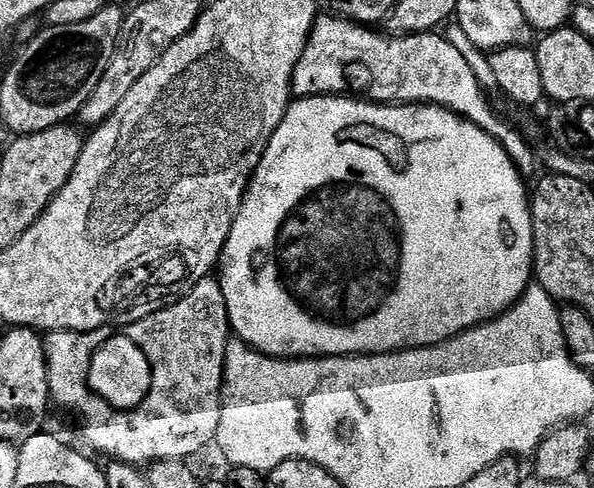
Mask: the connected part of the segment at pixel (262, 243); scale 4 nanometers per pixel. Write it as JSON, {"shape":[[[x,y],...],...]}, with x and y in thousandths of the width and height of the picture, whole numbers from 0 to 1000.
{"shape":[[[552,195],[549,199],[507,199],[492,205],[483,219],[483,232],[473,244],[460,285],[453,285],[453,301],[429,344],[423,375],[416,383],[416,398],[396,443],[392,465],[386,473],[386,490],[375,508],[375,523],[365,545],[365,574],[372,596],[379,605],[382,656],[389,660],[394,689],[411,699],[424,715],[448,723],[451,732],[471,736],[535,736],[540,732],[594,732],[599,727],[630,727],[633,723],[677,723],[682,715],[714,715],[724,707],[739,707],[768,691],[798,666],[815,666],[832,650],[840,650],[857,633],[865,633],[867,623],[879,613],[887,596],[887,586],[896,582],[897,553],[901,547],[901,457],[894,451],[894,404],[891,379],[884,373],[882,357],[875,355],[865,330],[850,311],[845,297],[825,281],[810,260],[781,240],[771,240],[758,223],[746,223],[739,215],[714,215],[710,211],[626,211],[616,203],[593,203],[584,195]]]}

